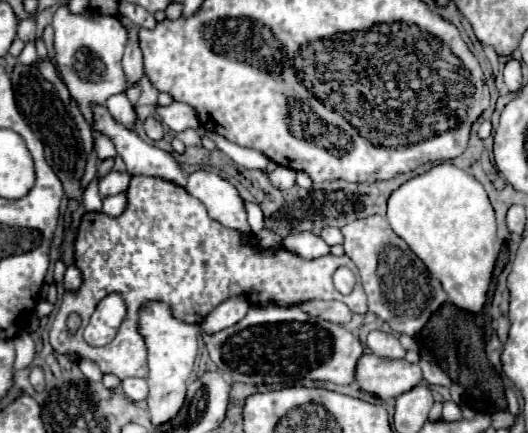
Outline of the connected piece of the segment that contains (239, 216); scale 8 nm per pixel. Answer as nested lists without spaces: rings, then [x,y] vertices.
[[[194,171],[188,175],[188,183],[184,189],[204,203],[208,215],[214,221],[228,229],[242,231],[244,237],[252,235],[246,221],[246,211],[242,207],[242,197],[230,181],[210,171]]]

